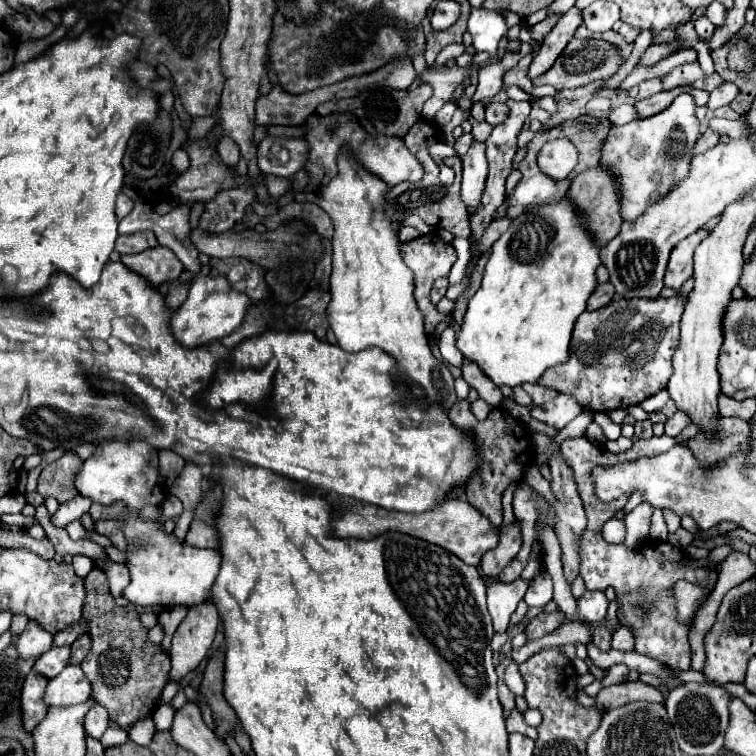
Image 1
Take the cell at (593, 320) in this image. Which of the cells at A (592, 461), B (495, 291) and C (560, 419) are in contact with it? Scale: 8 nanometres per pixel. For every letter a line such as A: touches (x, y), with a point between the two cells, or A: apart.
A: apart
B: touches (569, 348)
C: touches (572, 396)

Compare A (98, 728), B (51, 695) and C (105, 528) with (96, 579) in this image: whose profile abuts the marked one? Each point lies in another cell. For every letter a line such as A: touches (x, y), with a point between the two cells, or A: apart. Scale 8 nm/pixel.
A: touches (105, 708)
B: touches (87, 679)
C: apart

